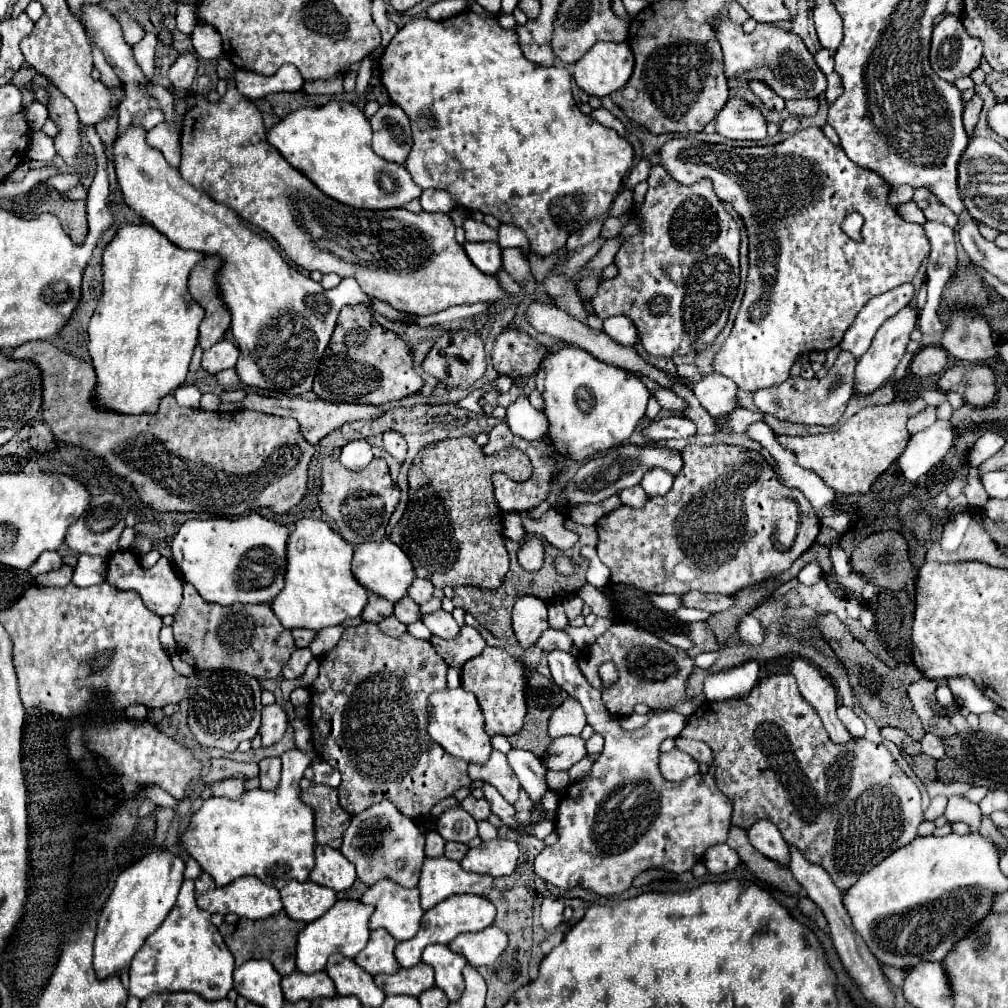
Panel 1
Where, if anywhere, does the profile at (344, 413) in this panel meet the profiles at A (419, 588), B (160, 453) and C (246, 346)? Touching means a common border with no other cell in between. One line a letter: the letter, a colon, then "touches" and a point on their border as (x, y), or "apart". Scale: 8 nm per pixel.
A: apart
B: touches (273, 414)
C: touches (293, 395)

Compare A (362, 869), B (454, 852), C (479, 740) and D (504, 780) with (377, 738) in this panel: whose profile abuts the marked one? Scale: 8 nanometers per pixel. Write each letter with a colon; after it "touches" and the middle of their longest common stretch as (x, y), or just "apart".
A: touches (391, 802)
B: apart
C: touches (431, 736)
D: touches (468, 774)

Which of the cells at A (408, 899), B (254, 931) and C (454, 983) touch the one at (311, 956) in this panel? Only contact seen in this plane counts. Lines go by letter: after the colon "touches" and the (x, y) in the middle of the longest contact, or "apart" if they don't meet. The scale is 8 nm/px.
A: touches (373, 911)
B: touches (295, 946)
C: apart

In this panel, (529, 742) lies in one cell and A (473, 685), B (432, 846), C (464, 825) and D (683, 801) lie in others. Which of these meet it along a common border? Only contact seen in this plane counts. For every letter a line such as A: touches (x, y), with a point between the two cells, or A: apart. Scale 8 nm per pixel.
A: touches (526, 705)
B: apart
C: apart
D: touches (560, 687)

